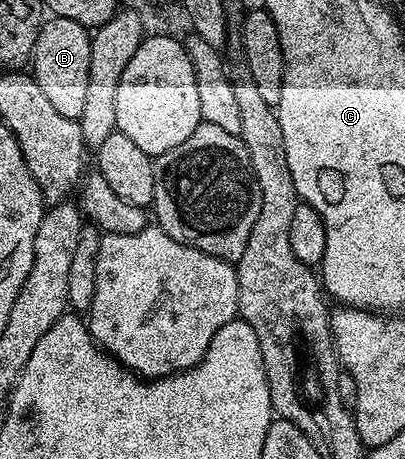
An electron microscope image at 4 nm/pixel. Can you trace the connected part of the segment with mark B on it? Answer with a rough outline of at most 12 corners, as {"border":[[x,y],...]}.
{"border":[[51,17],[29,64],[41,93],[79,119],[92,32]]}

